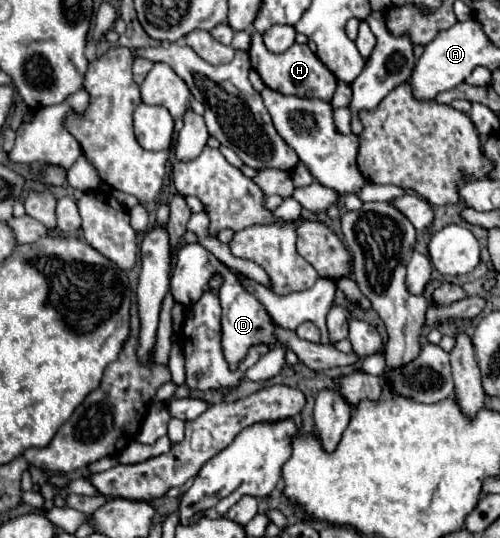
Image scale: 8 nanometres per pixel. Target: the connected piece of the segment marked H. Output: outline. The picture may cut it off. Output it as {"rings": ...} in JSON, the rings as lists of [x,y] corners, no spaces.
{"rings":[[[253,32],[253,42],[251,42],[251,64],[259,72],[261,80],[265,82],[267,88],[285,94],[285,96],[299,96],[299,98],[319,98],[329,102],[333,98],[333,92],[337,88],[337,78],[335,74],[309,50],[309,46],[291,46],[289,50],[275,54],[269,52],[261,40],[261,34]]]}

